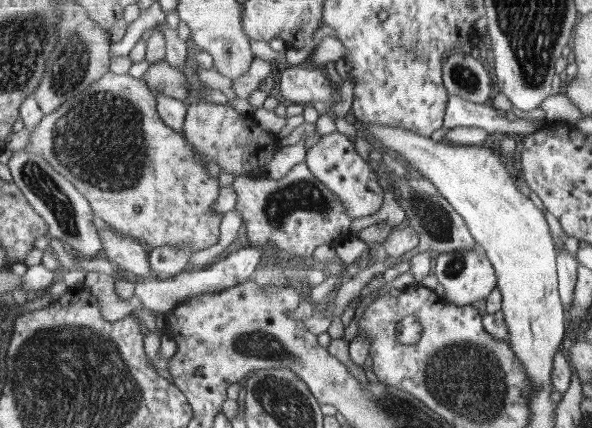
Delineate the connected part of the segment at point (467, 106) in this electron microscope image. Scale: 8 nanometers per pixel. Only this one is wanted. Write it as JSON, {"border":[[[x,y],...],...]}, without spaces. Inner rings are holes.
{"border":[[[457,95],[450,96],[444,117],[444,128],[453,130],[462,126],[481,127],[489,134],[505,132],[506,134],[517,133],[524,136],[535,132],[542,125],[529,118],[521,119],[519,117],[517,120],[509,121],[503,113],[493,108],[489,103],[477,106]]]}

